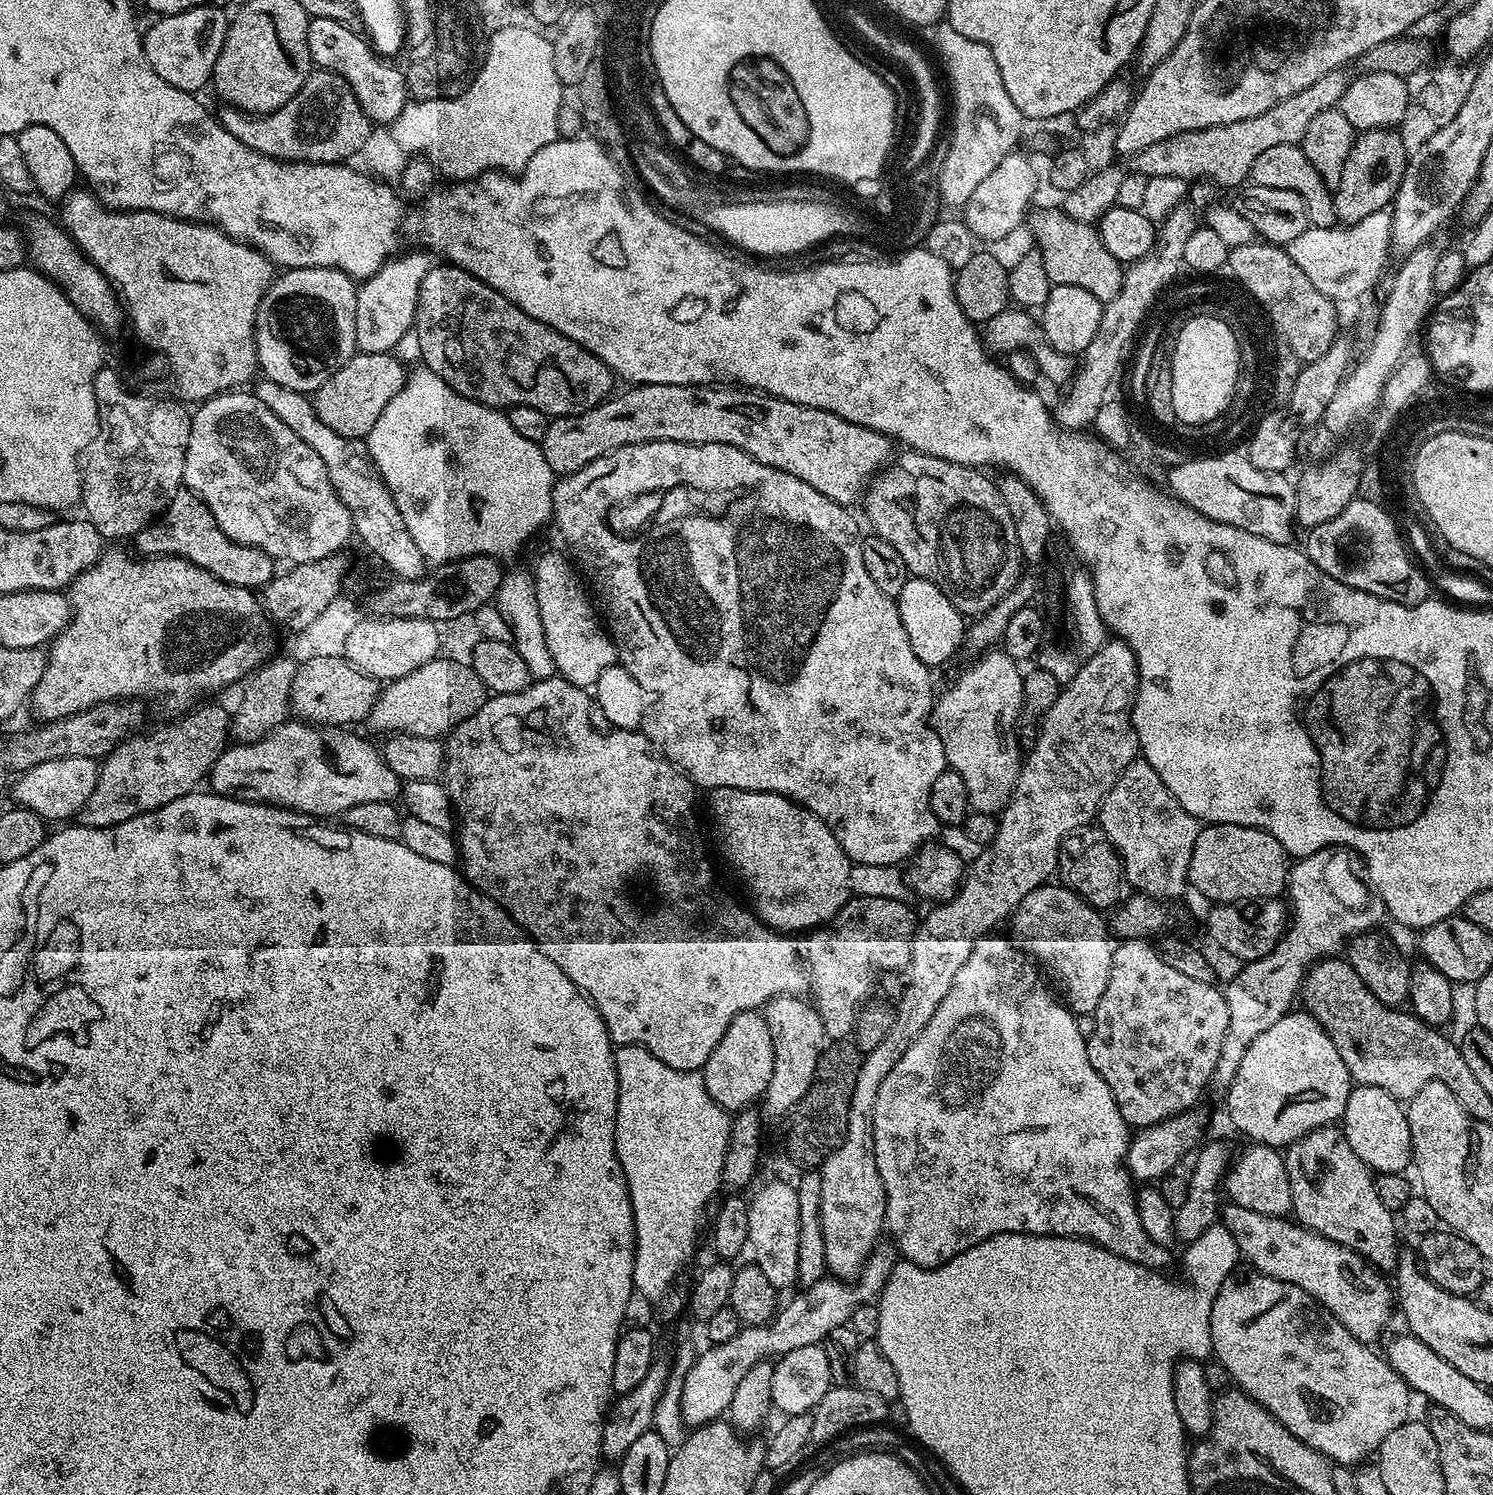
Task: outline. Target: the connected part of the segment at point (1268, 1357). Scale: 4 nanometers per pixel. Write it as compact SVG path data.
M1248 1270L1245 1276L1240 1275L1233 1274L1226 1278L1226 1282L1222 1282L1218 1294L1212 1299L1212 1309L1210 1310L1212 1356L1218 1362L1222 1362L1222 1366L1226 1366L1229 1381L1239 1391L1254 1398L1254 1402L1263 1406L1275 1420L1282 1422L1282 1426L1286 1426L1286 1430L1290 1430L1290 1434L1294 1434L1306 1446L1321 1452L1333 1465L1356 1466L1367 1461L1369 1457L1380 1451L1380 1444L1386 1438L1386 1434L1390 1434L1390 1430L1398 1430L1398 1426L1402 1426L1404 1421L1409 1419L1408 1396L1410 1397L1410 1389L1408 1383L1389 1366L1387 1359L1381 1353L1379 1356L1375 1352L1375 1347L1354 1338L1354 1334L1350 1334L1350 1330L1346 1330L1346 1326L1342 1326L1342 1322L1329 1316L1311 1296L1307 1296L1298 1286L1264 1276L1255 1270Z

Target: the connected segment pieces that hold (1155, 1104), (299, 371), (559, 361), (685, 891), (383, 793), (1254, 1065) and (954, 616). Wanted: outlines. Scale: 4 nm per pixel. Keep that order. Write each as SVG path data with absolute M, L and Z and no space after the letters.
M1124 940L1115 945L1110 962L1110 982L1106 982L1106 994L1102 994L1102 1002L1098 1002L1094 1013L1096 1017L1094 1034L1087 1039L1090 1066L1094 1066L1102 1082L1110 1086L1110 1094L1114 1094L1114 1102L1118 1102L1118 1110L1122 1118L1136 1130L1162 1123L1171 1116L1195 1109L1200 1104L1198 1103L1200 1095L1203 1094L1204 1088L1206 1092L1214 1074L1214 1066L1218 1066L1218 1054L1222 1054L1222 1038L1226 1038L1226 1030L1230 1022L1230 1010L1226 1006L1226 998L1219 987L1216 989L1215 983L1197 982L1195 978L1189 978L1187 974L1174 970L1169 964L1162 962L1159 951L1153 945L1151 948L1150 945L1148 940Z
M337 268L281 271L264 293L256 315L259 371L279 386L315 394L358 351L354 334L357 287L357 281Z
M447 262L437 263L426 278L422 278L415 336L420 356L424 359L421 361L426 367L455 392L487 408L507 410L514 406L534 406L534 410L542 410L542 414L549 418L580 416L586 410L603 404L614 392L614 373L597 356L590 354L590 350L578 346L578 342L566 338L566 334L558 334L558 330L530 318L530 314L518 310L518 306L498 294L498 290Z
M557 674L545 680L536 680L518 693L489 695L473 716L448 733L442 780L448 790L448 799L458 813L458 847L460 860L464 864L462 872L468 883L503 908L515 924L540 945L546 958L557 964L562 974L566 974L566 978L570 978L570 982L574 982L574 986L578 986L595 1004L613 1045L637 1044L654 1054L654 1058L666 1062L666 1066L674 1066L674 1070L700 1072L710 1054L714 1054L714 1046L722 1042L726 1026L730 1026L738 1014L763 1009L776 996L807 997L822 1018L825 1037L832 1042L847 1041L853 1035L860 1009L873 999L876 972L907 969L912 957L912 936L918 927L918 916L907 908L904 900L856 896L849 899L844 909L836 915L834 926L821 926L796 935L769 928L751 907L743 908L730 893L720 889L716 872L696 833L696 785L675 764L660 755L643 731L617 728L599 732L592 725L592 712L594 714L593 697L585 689L574 686Z
M289 718L257 740L236 742L225 747L220 757L212 763L211 791L218 796L230 796L233 800L279 806L313 818L339 817L358 803L395 801L402 792L400 777L390 770L384 761L383 751L377 745L375 748L370 741L352 732L355 731L344 726L321 726L299 718Z
M1293 1010L1287 1012L1282 1018L1278 1018L1278 1022L1274 1022L1274 1026L1270 1026L1270 1030L1258 1034L1258 1038L1254 1038L1254 1042L1250 1042L1250 1050L1246 1050L1246 1055L1242 1057L1242 1066L1238 1066L1238 1074L1234 1074L1234 1082L1229 1086L1226 1093L1228 1120L1242 1135L1249 1136L1247 1138L1249 1141L1265 1144L1277 1150L1284 1150L1295 1140L1302 1139L1307 1132L1313 1132L1316 1128L1335 1125L1343 1117L1346 1102L1350 1098L1353 1087L1354 1081L1350 1070L1346 1070L1346 1062L1342 1062L1342 1054L1338 1054L1338 1046L1334 1046L1334 1042L1326 1034L1324 1027L1307 1010Z
M912 576L906 586L902 586L902 594L894 599L902 618L902 626L906 626L906 638L910 638L910 647L929 669L936 670L939 664L946 663L959 650L960 644L962 648L966 640L966 617L956 609L954 602L950 602L950 598L946 598L946 594L942 594L937 584Z

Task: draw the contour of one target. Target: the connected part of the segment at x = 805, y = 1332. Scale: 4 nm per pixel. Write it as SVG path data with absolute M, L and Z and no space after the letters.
M888 1242L879 1243L873 1249L871 1255L868 1256L867 1262L860 1268L860 1272L853 1279L853 1282L845 1282L840 1278L819 1280L814 1286L797 1291L797 1296L785 1308L783 1305L776 1315L772 1317L770 1326L744 1326L741 1327L737 1336L730 1338L730 1342L722 1342L721 1344L705 1347L705 1352L701 1356L699 1353L693 1359L690 1370L684 1376L680 1413L685 1425L699 1426L721 1419L727 1413L730 1406L730 1398L734 1398L734 1390L738 1390L738 1382L742 1382L742 1377L749 1372L750 1366L772 1357L779 1358L786 1355L790 1350L802 1350L802 1346L823 1345L824 1339L828 1337L830 1330L834 1330L834 1326L842 1326L851 1321L852 1315L859 1304L871 1303L879 1297L895 1261L895 1247Z

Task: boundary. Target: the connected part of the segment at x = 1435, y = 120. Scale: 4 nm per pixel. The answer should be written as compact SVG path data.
M1447 62L1437 66L1422 68L1406 77L1408 81L1408 110L1406 118L1398 125L1398 131L1408 154L1417 152L1442 126L1449 122L1462 110L1462 102L1466 102L1466 94L1470 94L1470 86L1474 86L1476 68L1468 62Z

